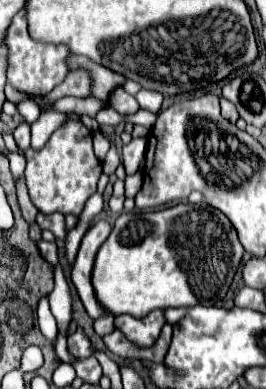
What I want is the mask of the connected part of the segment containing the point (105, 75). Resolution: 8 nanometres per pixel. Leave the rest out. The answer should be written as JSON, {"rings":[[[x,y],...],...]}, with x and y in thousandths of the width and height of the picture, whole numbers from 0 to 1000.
{"rings":[[[282,141],[259,162],[267,162],[267,177],[289,177],[289,172],[335,177],[335,188],[350,193],[350,208],[357,208],[357,219],[350,219],[350,249],[365,249],[365,254],[402,260],[410,244],[417,244],[417,234],[462,219],[462,198],[455,193],[432,193],[402,172],[380,172],[365,162],[335,157],[327,147],[289,147]]]}

